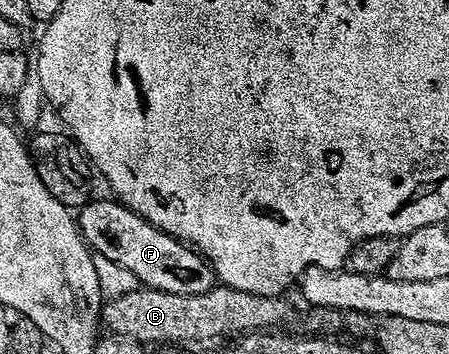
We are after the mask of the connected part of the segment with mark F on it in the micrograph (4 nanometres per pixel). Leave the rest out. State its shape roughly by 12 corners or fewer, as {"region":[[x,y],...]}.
{"region":[[92,199],[79,232],[140,286],[208,293],[215,272],[192,246],[118,200]]}

